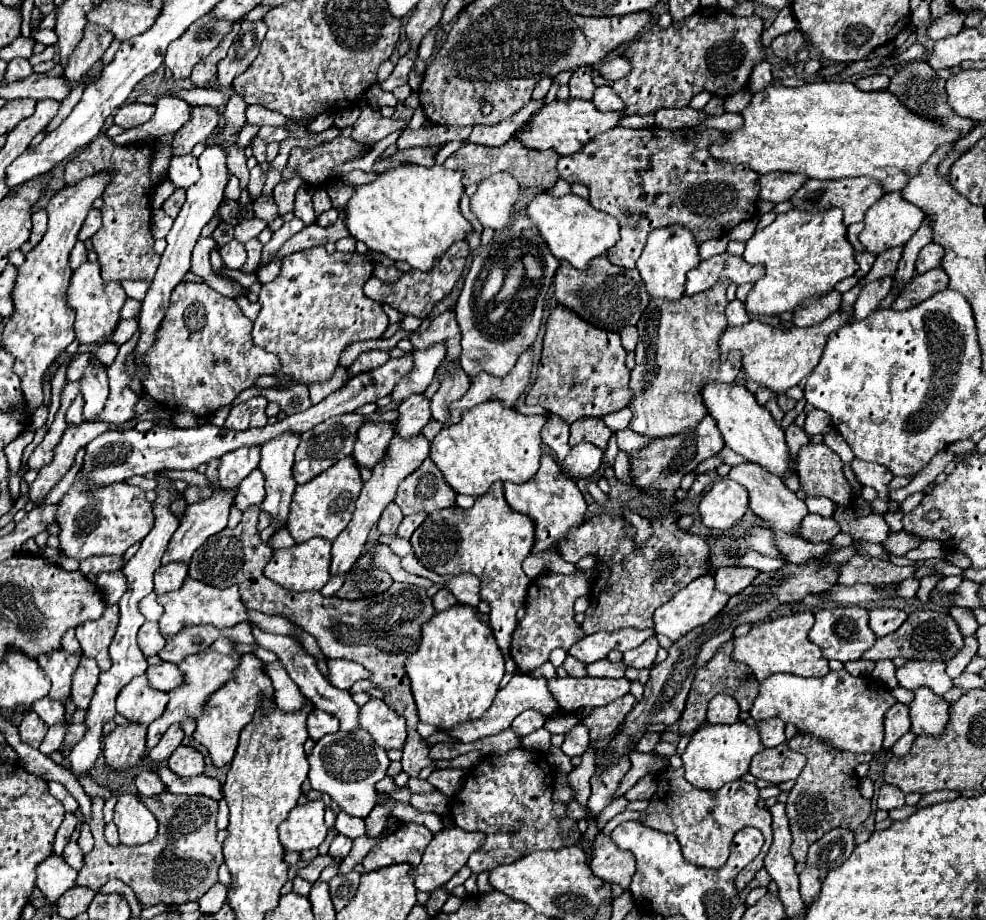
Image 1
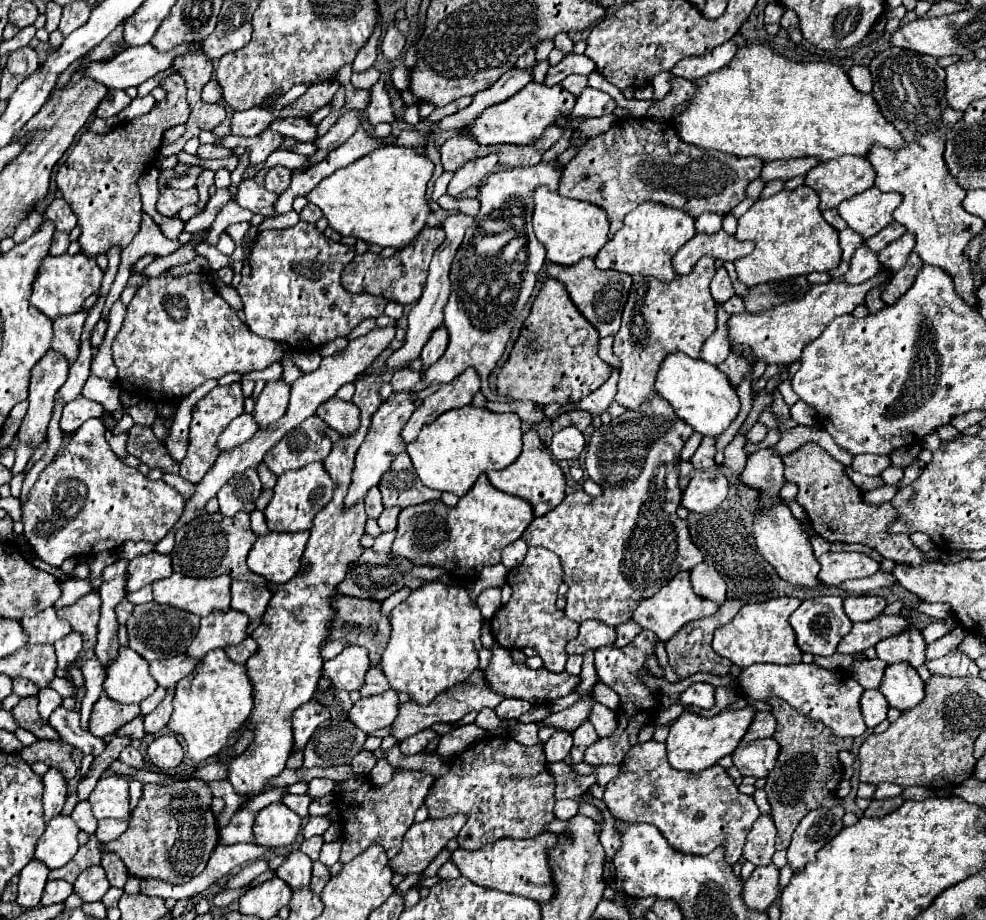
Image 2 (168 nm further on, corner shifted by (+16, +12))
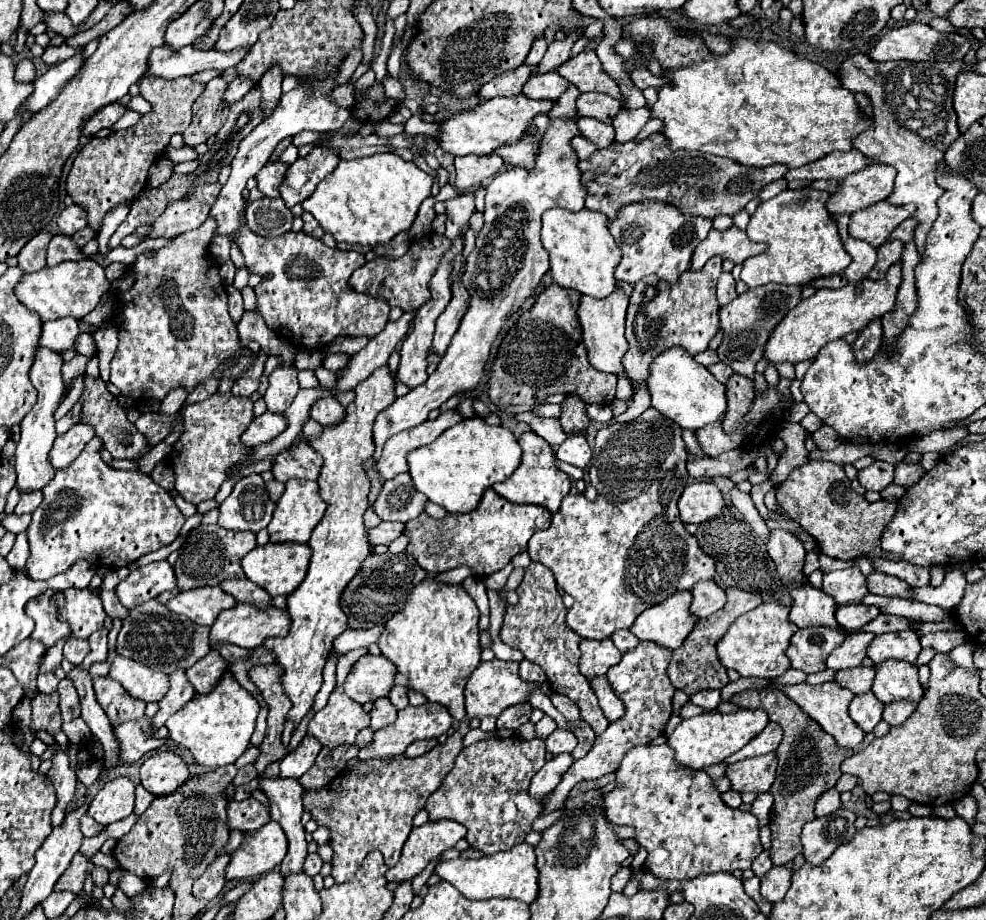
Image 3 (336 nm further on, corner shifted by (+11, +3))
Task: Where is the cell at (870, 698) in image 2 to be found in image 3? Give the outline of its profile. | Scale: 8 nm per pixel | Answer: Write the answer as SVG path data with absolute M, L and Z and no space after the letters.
M871 691L863 693L863 695L855 695L853 701L849 703L849 715L851 715L851 719L865 733L871 733L873 727L881 721L881 711L883 711L883 703L877 701Z

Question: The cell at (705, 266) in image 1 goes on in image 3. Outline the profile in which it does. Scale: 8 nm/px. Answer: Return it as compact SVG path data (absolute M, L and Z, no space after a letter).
M729 227L725 231L717 231L711 229L707 239L703 239L697 249L693 251L693 259L691 259L691 269L699 271L703 269L703 265L707 263L707 259L711 259L713 255L721 255L723 259L731 259L735 263L743 263L745 259L763 253L765 251L765 243L753 243L747 239L745 231L737 229L737 227Z

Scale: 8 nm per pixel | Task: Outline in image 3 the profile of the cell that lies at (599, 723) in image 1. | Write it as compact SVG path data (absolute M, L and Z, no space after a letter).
M555 729L547 739L545 739L545 747L547 753L551 755L559 755L559 753L571 753L577 745L577 737L571 731L565 729Z

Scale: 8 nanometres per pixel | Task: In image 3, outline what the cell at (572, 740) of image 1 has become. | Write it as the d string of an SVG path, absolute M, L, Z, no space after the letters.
M561 753L551 757L541 769L539 773L533 775L531 785L529 785L529 795L535 799L543 799L547 793L551 793L557 783L561 781L561 777L565 775L565 771L571 767L573 757L569 753Z

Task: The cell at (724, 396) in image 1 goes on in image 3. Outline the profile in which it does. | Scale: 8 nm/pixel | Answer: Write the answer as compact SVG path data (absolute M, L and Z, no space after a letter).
M679 347L667 349L657 355L657 359L653 359L647 377L647 391L657 411L689 431L697 431L707 423L717 421L727 411L725 387L717 383L717 379L713 379L713 375L709 375L709 371L699 365L685 349Z

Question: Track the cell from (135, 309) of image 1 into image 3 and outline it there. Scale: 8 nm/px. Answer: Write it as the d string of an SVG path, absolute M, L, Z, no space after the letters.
M73 317L45 321L41 325L39 345L47 347L55 353L61 353L61 351L73 349L77 335L79 335L79 327L77 327L77 319L73 319Z

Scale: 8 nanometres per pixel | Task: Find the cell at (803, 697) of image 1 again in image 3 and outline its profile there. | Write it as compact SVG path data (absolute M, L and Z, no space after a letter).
M827 681L827 683L821 683L821 685L807 685L807 683L787 685L785 687L785 695L789 699L793 699L811 719L815 719L823 727L823 731L827 731L829 735L833 735L835 741L841 747L853 749L853 747L857 747L863 741L865 733L849 717L849 701L853 699L853 693L849 689L845 689L845 687L841 687L839 683Z

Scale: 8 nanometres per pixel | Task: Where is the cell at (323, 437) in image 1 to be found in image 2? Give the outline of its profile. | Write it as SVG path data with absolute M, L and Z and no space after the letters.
M312 414L296 426L296 430L290 430L276 446L272 446L272 450L268 450L264 464L278 476L286 470L298 470L308 462L324 460L332 450L326 430L328 424L320 420L320 416Z

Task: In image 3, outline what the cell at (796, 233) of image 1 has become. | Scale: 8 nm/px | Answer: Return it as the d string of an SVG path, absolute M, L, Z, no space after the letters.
M805 187L797 191L787 189L777 197L763 201L751 215L745 233L751 241L763 241L769 247L765 253L749 257L743 263L741 281L745 281L749 287L761 287L767 283L805 285L817 277L843 273L851 263L851 257L843 249L837 225L825 207L829 197L829 191Z

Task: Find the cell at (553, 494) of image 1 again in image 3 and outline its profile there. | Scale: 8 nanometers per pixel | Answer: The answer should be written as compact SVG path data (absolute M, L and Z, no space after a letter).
M527 431L523 433L517 443L521 445L523 449L523 455L521 455L521 463L519 467L513 471L513 475L503 481L503 483L495 483L493 489L505 497L507 501L513 501L513 503L531 503L531 505L541 505L545 509L549 509L551 513L555 513L563 501L563 497L569 493L571 489L571 479L555 465L555 457L553 457L553 447L541 439L537 433L533 431Z

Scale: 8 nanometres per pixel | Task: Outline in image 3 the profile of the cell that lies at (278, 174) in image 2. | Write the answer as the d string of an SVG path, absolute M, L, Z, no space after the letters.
M269 161L257 175L257 189L265 195L265 197L279 197L279 185L285 177L285 171L287 171L289 165L281 163L281 161Z

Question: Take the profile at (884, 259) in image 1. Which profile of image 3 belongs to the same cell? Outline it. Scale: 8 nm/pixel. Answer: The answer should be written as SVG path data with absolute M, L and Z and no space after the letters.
M905 219L903 223L901 223L901 227L897 227L891 235L889 235L889 239L899 239L899 241L903 241L903 243L907 243L907 241L913 241L913 237L915 237L915 227L917 227L917 219Z

